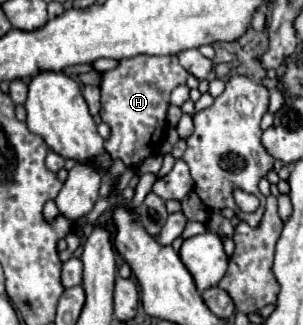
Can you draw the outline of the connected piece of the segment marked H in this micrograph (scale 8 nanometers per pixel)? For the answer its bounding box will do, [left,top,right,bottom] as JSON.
[102,56,188,168]

